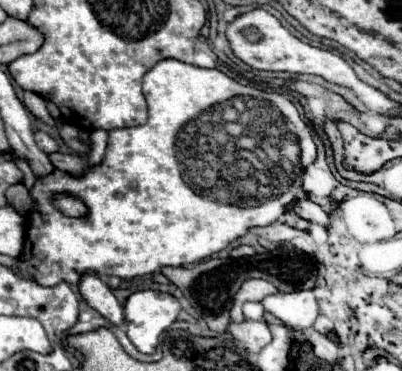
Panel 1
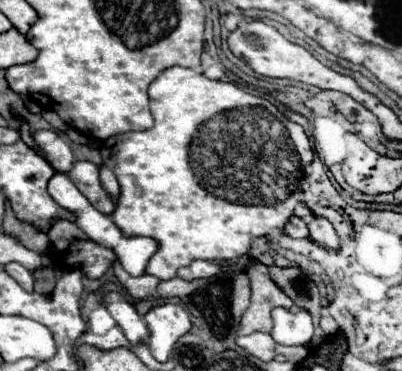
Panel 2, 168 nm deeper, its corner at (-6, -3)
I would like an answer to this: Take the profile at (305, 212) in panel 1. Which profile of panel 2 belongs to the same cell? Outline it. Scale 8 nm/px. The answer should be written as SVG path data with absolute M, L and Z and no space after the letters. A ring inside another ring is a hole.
M314 217L310 223L308 223L308 229L310 229L310 239L328 247L328 249L338 249L338 235L332 227L332 223L324 217Z

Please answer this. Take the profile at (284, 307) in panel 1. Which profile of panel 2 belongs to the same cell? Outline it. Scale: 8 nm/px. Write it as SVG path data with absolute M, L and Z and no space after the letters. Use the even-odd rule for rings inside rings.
M276 307L272 309L272 337L280 345L306 345L314 335L314 325L304 307Z

